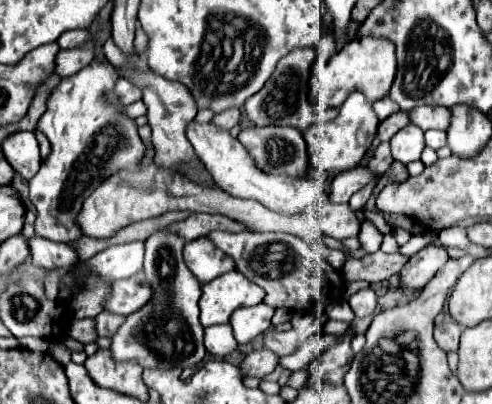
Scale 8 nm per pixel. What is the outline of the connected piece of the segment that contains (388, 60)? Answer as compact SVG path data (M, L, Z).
M372 36L350 40L342 50L338 50L328 60L328 64L320 72L316 72L316 66L314 66L310 74L308 84L310 84L310 102L314 108L314 123L323 122L326 119L324 117L327 109L324 108L340 108L342 102L352 92L366 94L370 102L384 98L394 82L394 76L396 76L396 54L394 54L394 44L390 40L372 38Z

